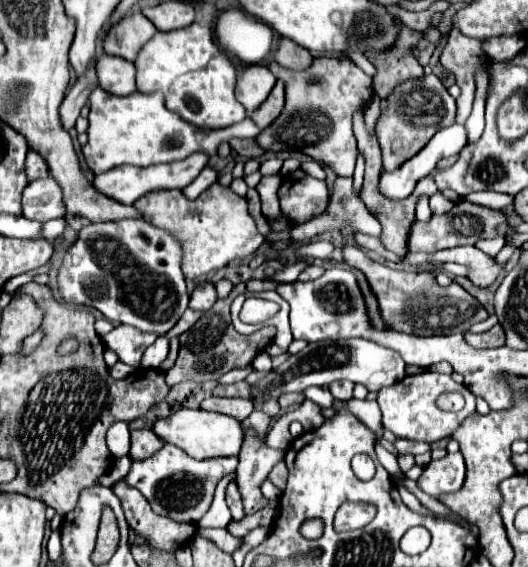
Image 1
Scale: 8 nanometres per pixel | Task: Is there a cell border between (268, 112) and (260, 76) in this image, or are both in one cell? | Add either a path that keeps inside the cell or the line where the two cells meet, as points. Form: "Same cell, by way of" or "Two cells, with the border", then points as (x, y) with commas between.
Two cells, with the border (250, 116), (269, 97), (269, 94), (271, 94), (271, 90), (273, 90), (273, 88), (275, 87), (276, 79)

